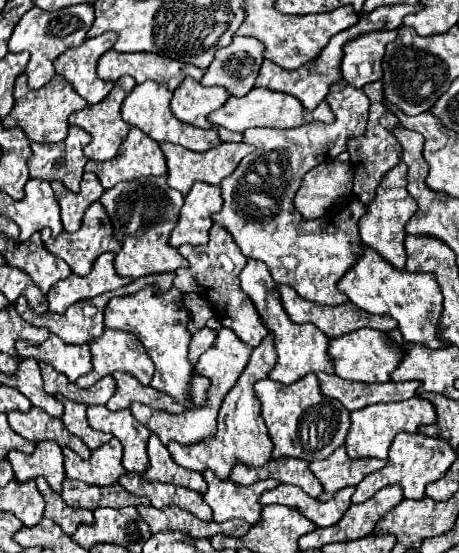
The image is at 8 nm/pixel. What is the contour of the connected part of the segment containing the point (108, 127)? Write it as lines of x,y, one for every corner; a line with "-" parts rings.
125,75
125,77
121,77
119,81
115,81
113,91
111,91
101,103
97,103
97,105
87,105
85,109
81,109
81,111
77,111
77,113
73,113
73,115
69,117
69,125
77,125
77,127
85,129
85,131
91,135
91,143
83,149
89,159
107,161
107,159
113,159
113,155
117,155
117,151
119,151
121,143
125,141
125,135
129,133
129,127
131,127
131,125
125,123
123,117
121,117
121,105
123,105
123,101
125,101
125,97
135,89
135,85
137,85
137,83
135,83
129,75

